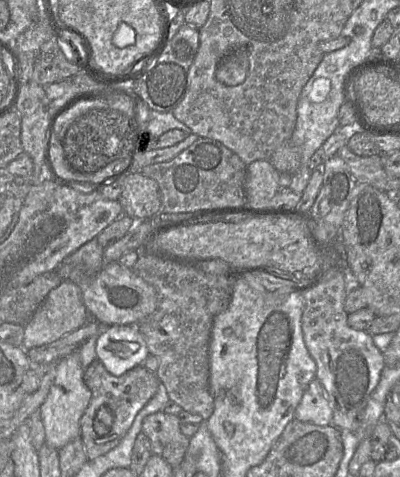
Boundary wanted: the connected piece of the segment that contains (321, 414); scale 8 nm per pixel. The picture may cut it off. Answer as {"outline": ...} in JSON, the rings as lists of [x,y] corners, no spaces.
{"outline":[[[314,378],[307,386],[294,412],[294,419],[310,422],[318,426],[332,424],[333,411],[327,400],[326,391],[319,381]]]}

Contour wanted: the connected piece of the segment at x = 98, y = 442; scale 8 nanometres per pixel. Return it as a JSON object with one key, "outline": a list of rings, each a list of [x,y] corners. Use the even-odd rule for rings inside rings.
{"outline":[[[94,360],[84,370],[83,380],[91,391],[91,400],[80,419],[80,440],[88,460],[93,460],[107,454],[120,443],[137,413],[156,394],[159,379],[142,365],[121,376],[114,376],[99,360]]]}

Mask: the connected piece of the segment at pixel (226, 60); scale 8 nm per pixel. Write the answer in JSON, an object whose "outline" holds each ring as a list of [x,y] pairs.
{"outline":[[[246,49],[228,50],[218,63],[215,77],[226,86],[242,84],[249,71],[249,55]]]}

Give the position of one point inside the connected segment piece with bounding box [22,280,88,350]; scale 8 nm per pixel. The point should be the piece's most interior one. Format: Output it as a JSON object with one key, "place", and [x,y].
{"place":[63,311]}

